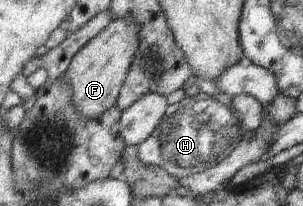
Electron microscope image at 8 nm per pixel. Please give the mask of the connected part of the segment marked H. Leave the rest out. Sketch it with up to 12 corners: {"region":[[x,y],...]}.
{"region":[[229,95],[184,97],[136,147],[176,178],[223,158],[246,130]]}

